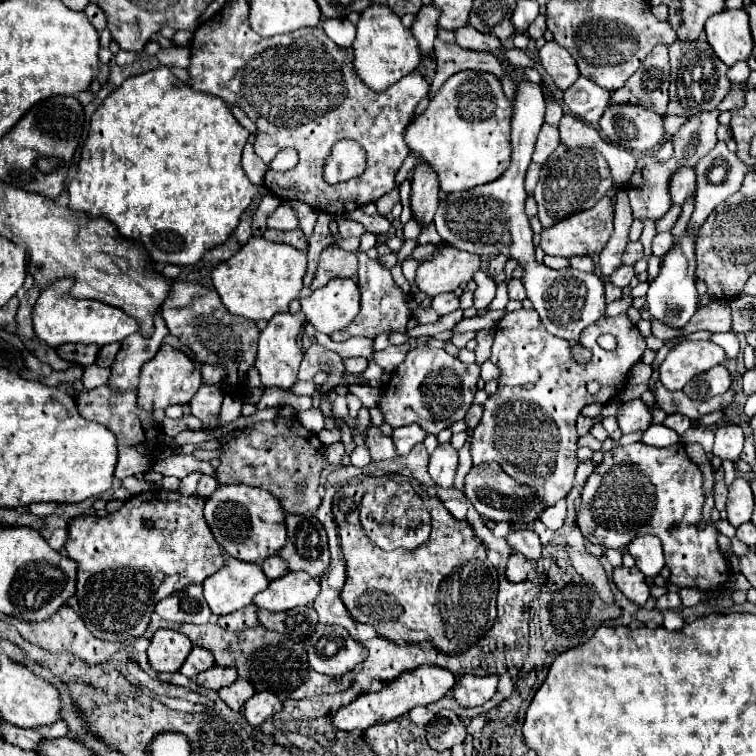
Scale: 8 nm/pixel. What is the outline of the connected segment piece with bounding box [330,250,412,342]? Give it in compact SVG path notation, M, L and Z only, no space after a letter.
M356 250L360 268L358 268L358 286L360 286L360 294L362 294L362 306L358 316L354 318L354 322L350 326L346 326L342 332L334 332L330 334L330 338L334 342L344 342L352 336L364 336L364 338L376 338L384 332L406 332L406 324L412 316L412 310L406 302L406 294L400 290L400 286L396 286L396 282L392 280L392 274L388 268L380 266L378 260L370 260L364 252Z

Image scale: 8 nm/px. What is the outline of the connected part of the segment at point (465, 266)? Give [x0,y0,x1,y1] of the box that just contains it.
[416,246,480,298]

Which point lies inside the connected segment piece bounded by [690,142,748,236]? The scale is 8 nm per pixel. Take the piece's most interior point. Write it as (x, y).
(720, 174)

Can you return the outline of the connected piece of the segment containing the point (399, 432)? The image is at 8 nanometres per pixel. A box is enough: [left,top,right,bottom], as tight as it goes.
[392,424,428,456]

